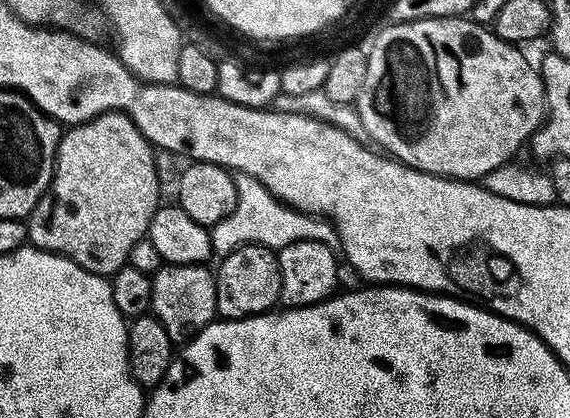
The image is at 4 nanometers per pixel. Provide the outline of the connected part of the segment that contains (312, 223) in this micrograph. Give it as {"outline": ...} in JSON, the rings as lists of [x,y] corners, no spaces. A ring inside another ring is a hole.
{"outline":[[[237,176],[236,190],[238,203],[234,211],[210,229],[212,251],[217,258],[230,255],[243,245],[265,245],[279,251],[282,247],[299,241],[321,241],[331,246],[337,244],[336,227],[331,221],[319,215],[305,215],[300,210],[285,205],[284,202],[273,197],[258,179]]]}

